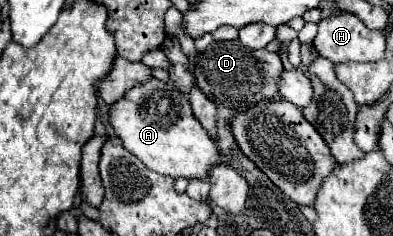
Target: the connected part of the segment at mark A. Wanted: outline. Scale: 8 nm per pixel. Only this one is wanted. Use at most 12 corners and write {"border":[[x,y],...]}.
{"border":[[173,84],[109,106],[123,148],[171,178],[207,178],[217,144]]}

